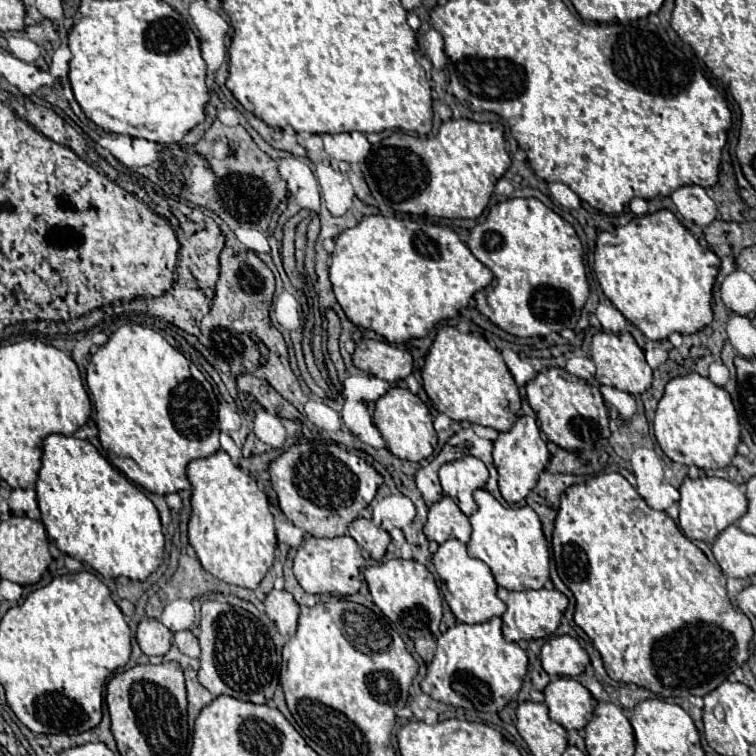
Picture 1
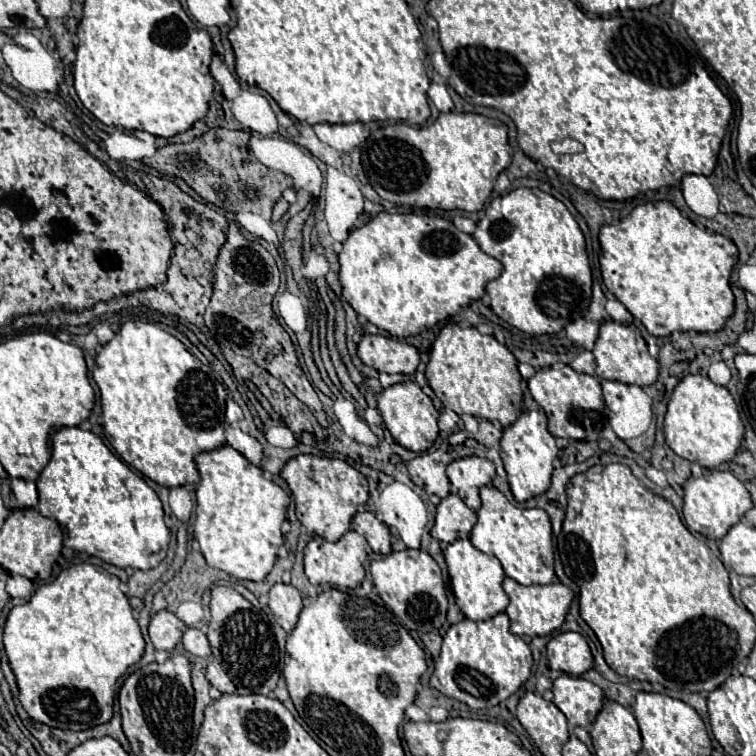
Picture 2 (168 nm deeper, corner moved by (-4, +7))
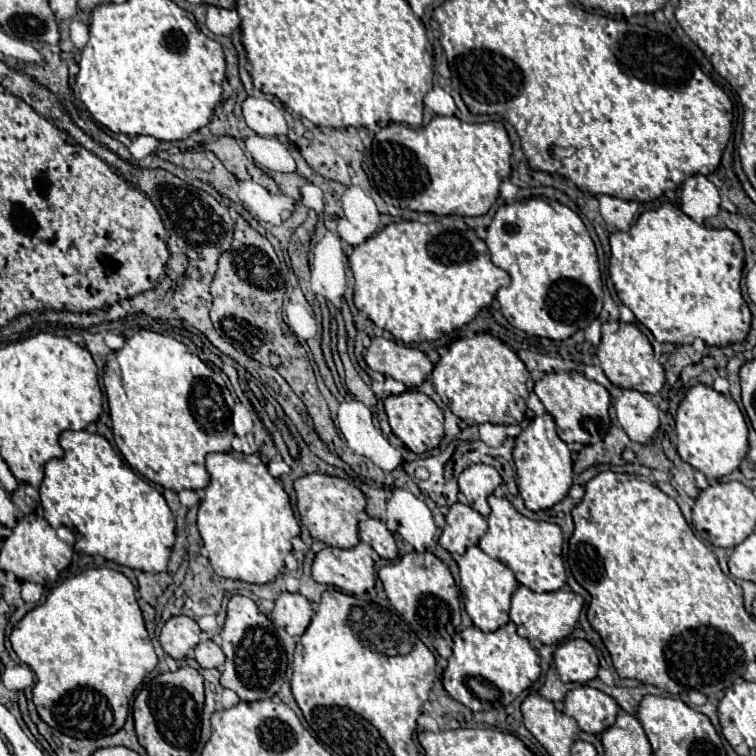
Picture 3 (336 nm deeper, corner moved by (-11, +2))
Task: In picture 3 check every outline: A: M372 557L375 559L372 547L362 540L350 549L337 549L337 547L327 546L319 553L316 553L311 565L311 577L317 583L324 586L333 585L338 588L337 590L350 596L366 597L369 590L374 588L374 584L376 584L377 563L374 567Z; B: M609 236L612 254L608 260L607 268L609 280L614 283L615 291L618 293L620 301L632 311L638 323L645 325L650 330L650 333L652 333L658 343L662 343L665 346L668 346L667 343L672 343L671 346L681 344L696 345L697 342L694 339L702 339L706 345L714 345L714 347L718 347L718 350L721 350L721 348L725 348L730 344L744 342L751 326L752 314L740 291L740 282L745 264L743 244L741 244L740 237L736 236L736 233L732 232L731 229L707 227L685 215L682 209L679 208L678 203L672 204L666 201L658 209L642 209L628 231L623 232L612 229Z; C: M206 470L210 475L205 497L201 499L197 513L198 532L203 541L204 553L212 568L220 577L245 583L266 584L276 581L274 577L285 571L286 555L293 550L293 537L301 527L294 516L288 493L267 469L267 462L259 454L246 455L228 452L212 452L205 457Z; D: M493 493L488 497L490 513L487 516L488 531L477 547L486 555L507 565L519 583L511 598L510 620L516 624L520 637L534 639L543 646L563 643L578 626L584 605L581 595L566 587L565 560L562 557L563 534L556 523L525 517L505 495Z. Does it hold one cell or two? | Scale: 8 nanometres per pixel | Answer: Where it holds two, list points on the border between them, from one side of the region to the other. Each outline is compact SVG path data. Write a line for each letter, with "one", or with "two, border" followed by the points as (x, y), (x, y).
A: one
B: one
C: one
D: two, border (519, 584), (524, 584), (536, 592), (545, 592), (565, 587)

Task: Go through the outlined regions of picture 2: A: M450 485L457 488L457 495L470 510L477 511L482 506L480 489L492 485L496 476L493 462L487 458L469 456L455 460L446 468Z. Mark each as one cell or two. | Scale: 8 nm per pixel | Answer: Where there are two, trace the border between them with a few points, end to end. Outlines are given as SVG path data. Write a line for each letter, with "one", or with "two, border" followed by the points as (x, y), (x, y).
A: one

